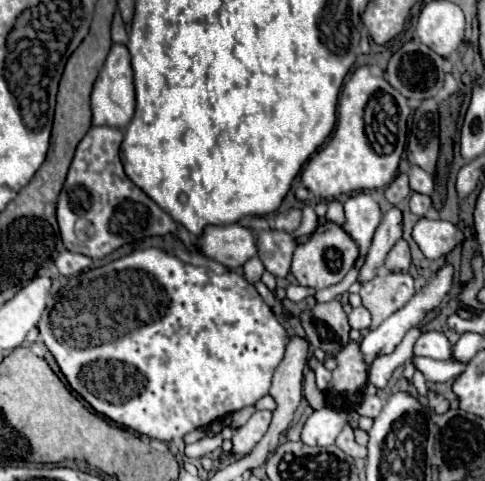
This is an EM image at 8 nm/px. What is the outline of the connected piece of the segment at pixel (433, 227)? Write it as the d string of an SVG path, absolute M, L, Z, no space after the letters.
M426 217L414 225L412 237L428 259L446 257L456 245L464 241L464 233L454 223L440 219L432 221Z

